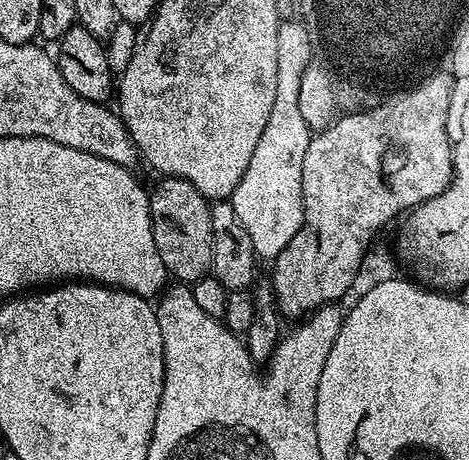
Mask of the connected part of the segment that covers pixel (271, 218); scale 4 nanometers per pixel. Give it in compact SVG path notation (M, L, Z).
M282 21L277 38L276 99L249 167L229 199L233 212L237 212L237 220L241 220L245 232L249 232L249 240L253 240L253 248L260 259L273 260L278 256L303 223L302 161L313 136L302 119L298 93L301 76L310 67L311 52L313 56L313 40L308 36L306 25L302 21Z

